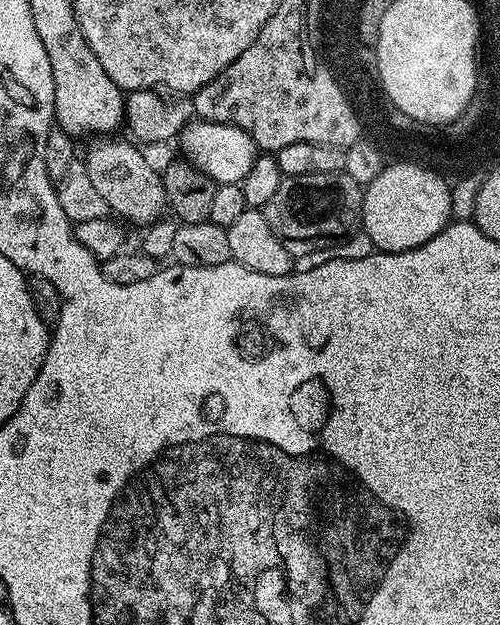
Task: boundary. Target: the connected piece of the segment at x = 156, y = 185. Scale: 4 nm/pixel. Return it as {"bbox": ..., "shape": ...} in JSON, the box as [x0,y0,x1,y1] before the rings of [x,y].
{"bbox":[83,134,167,226],"shape":[[[105,134],[100,138],[88,141],[89,149],[83,155],[83,163],[91,182],[98,194],[103,194],[103,202],[107,202],[110,213],[122,221],[130,220],[133,224],[148,226],[162,219],[167,212],[165,187],[161,181],[161,172],[153,169],[153,164],[140,152],[132,139],[116,140],[113,134]]]}

